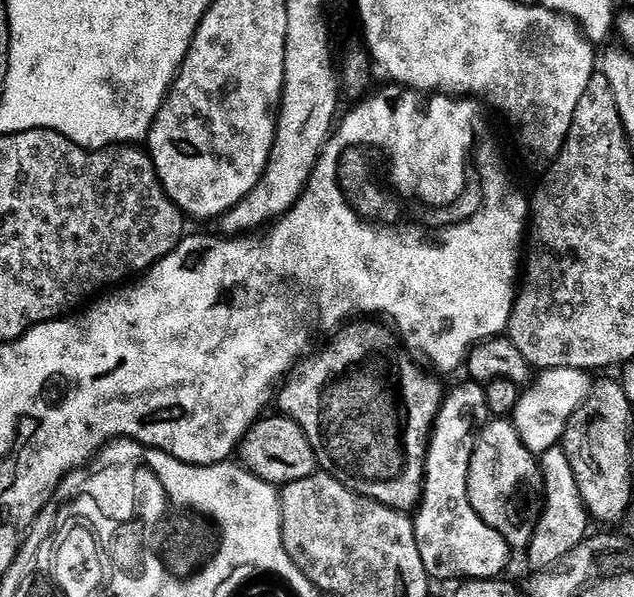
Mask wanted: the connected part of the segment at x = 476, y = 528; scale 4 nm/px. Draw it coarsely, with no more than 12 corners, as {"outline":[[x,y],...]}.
{"outline":[[427,454],[413,516],[431,580],[497,579],[512,549]]}

